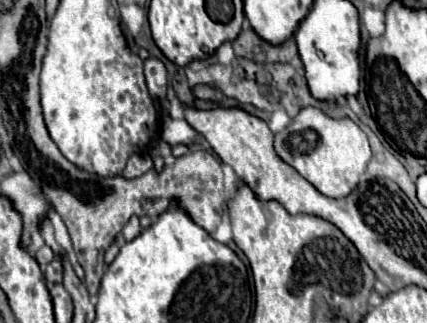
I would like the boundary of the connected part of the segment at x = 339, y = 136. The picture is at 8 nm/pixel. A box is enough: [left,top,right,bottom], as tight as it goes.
[275,106,371,198]

